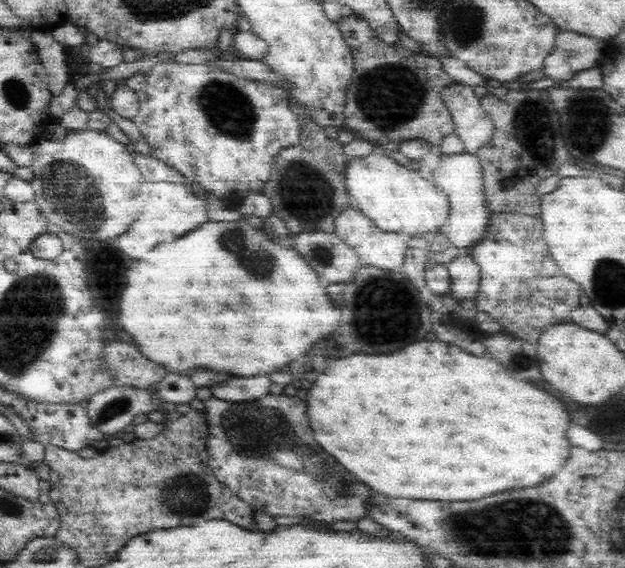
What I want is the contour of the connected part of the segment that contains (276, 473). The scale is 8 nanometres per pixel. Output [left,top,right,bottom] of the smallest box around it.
[205,395,375,525]

